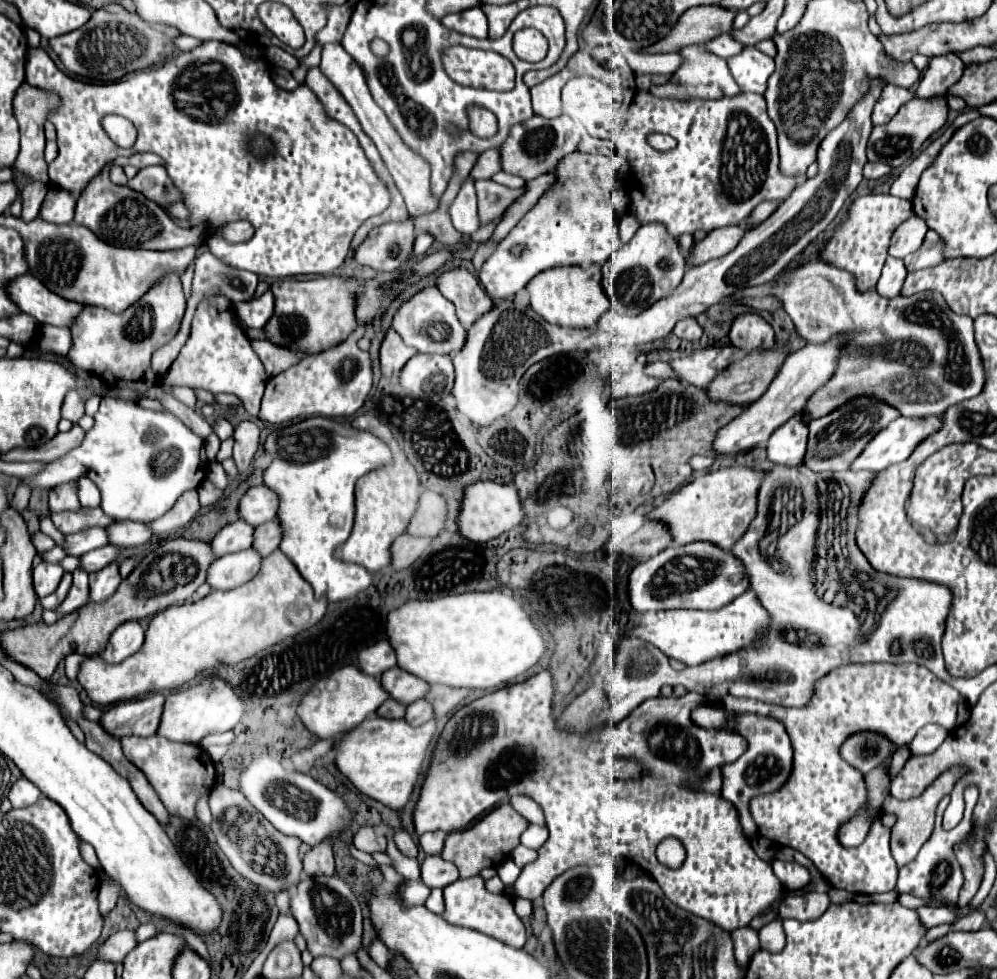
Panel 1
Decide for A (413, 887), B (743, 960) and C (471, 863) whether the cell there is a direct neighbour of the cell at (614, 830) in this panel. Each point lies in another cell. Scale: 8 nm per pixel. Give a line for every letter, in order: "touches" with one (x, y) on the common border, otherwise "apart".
A: apart
B: touches (739, 927)
C: touches (478, 818)

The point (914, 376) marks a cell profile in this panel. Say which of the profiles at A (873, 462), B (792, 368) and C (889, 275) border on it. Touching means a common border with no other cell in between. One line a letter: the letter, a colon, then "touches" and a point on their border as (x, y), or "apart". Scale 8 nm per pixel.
A: touches (919, 416)
B: touches (835, 367)
C: touches (885, 296)

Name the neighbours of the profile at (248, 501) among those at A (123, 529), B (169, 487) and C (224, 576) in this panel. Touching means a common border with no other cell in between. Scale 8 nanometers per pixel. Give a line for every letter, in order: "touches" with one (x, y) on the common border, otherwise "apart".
A: apart
B: apart
C: apart

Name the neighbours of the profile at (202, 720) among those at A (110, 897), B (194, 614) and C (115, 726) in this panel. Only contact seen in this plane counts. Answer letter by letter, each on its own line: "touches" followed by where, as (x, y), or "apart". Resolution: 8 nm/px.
A: apart
B: touches (179, 688)
C: touches (161, 713)

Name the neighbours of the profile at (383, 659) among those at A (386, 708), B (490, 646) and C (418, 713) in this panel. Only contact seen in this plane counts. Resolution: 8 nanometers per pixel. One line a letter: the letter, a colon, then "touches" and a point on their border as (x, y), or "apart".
A: apart
B: touches (393, 651)
C: apart

